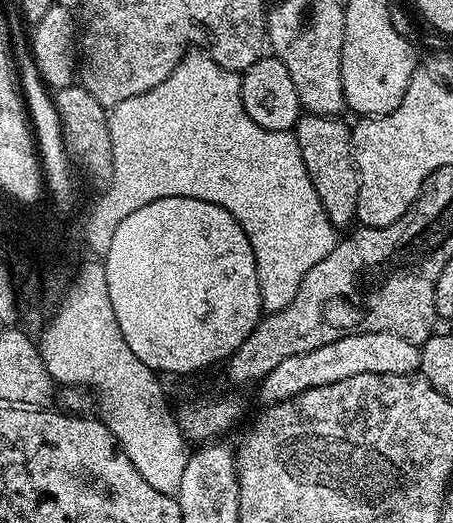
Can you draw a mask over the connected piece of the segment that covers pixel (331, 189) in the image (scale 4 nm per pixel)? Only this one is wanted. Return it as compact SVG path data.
M300 115L293 129L297 138L297 146L301 146L301 158L305 158L305 170L309 170L309 178L313 182L313 190L317 190L317 198L321 198L321 206L325 206L325 214L336 229L343 230L347 223L355 220L357 210L357 194L359 193L359 172L355 169L355 155L351 149L351 128L342 124L342 119L333 116Z

